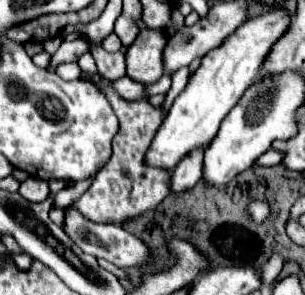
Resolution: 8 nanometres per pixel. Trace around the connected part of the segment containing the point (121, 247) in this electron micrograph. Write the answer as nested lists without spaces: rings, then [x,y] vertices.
[[[76,209],[64,211],[64,227],[62,229],[84,253],[102,257],[102,259],[114,263],[116,267],[122,267],[122,269],[136,267],[136,265],[148,263],[148,259],[150,259],[150,251],[146,251],[146,245],[142,245],[142,241],[138,241],[138,237],[124,231],[116,223],[92,223],[86,217],[82,217],[82,213]]]

